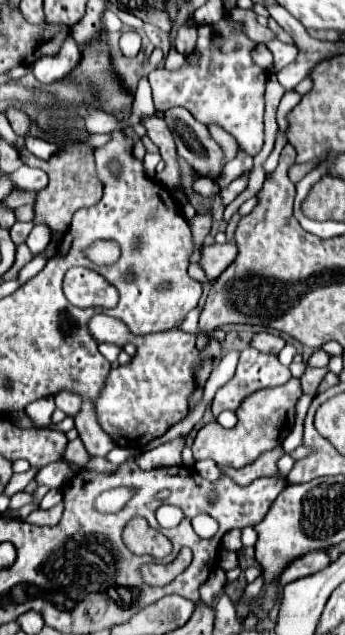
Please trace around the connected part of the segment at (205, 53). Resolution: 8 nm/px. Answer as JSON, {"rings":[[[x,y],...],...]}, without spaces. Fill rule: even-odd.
{"rings":[[[220,20],[218,26],[198,26],[198,42],[192,54],[198,54],[198,60],[192,62],[192,54],[186,56],[184,64],[178,70],[166,70],[164,66],[154,68],[148,76],[152,84],[152,98],[156,110],[182,106],[202,124],[216,124],[232,134],[238,146],[256,156],[264,144],[264,86],[268,72],[254,64],[252,42],[240,22]]]}

